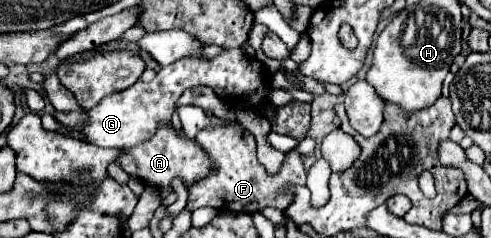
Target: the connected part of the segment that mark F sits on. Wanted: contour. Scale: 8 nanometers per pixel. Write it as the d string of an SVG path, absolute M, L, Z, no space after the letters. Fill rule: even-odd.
M239 122L235 124L221 124L221 126L205 126L195 140L199 146L217 162L217 174L203 178L201 182L193 184L189 188L189 200L187 208L195 210L201 206L211 206L219 212L245 212L245 214L255 214L261 212L267 206L273 206L281 211L287 209L293 200L292 194L287 194L284 190L288 184L305 184L307 172L303 168L299 152L287 152L285 160L279 168L277 174L269 174L263 164L257 160L257 144L255 136L245 130Z

